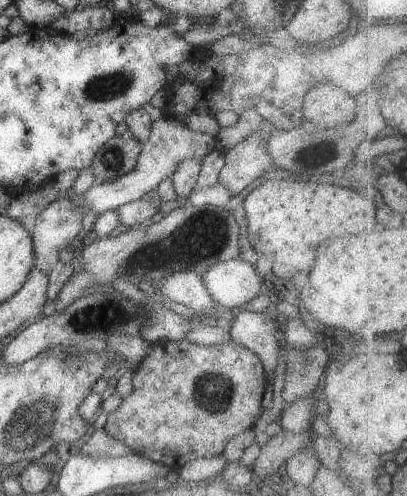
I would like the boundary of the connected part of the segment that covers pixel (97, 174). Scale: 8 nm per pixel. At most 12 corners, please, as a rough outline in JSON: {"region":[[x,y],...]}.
{"region":[[114,135],[95,151],[96,182],[129,172],[141,152],[131,135]]}

